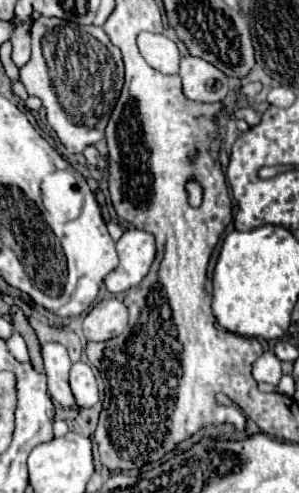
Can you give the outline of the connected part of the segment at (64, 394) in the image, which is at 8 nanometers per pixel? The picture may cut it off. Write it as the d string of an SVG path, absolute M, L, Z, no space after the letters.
M46 343L42 345L44 367L48 375L48 391L52 399L62 403L62 407L74 407L74 395L68 385L68 371L70 371L70 357L68 351L60 343Z

